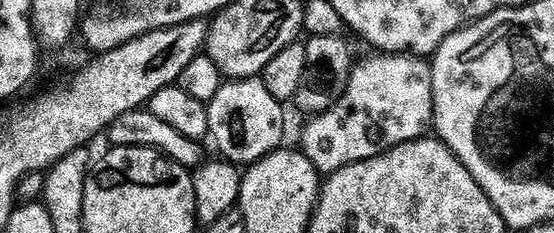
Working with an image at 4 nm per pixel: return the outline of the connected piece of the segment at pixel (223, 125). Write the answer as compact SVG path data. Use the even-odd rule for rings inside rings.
M259 78L228 81L207 104L211 142L220 146L225 160L233 165L251 165L285 146L285 104L279 103Z

